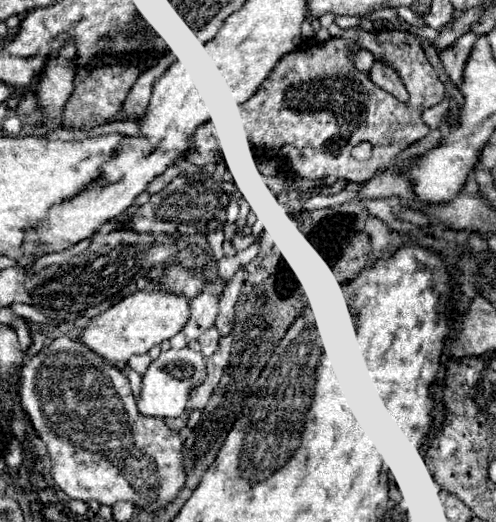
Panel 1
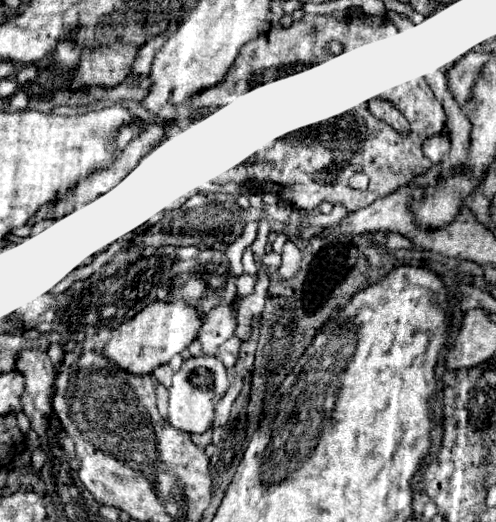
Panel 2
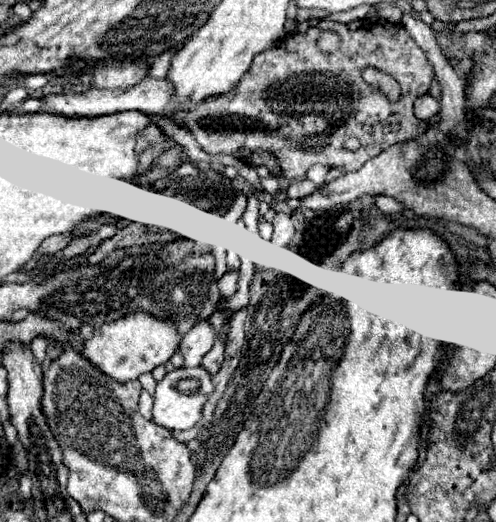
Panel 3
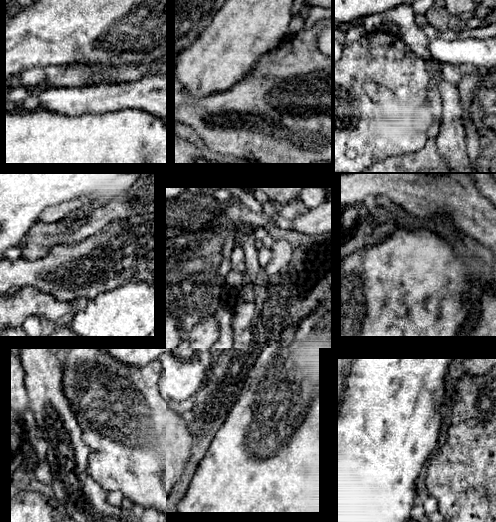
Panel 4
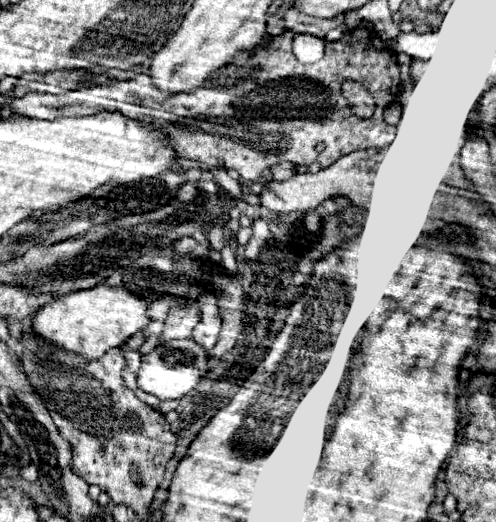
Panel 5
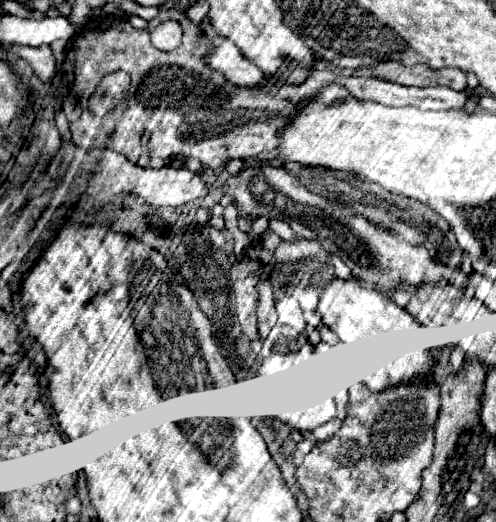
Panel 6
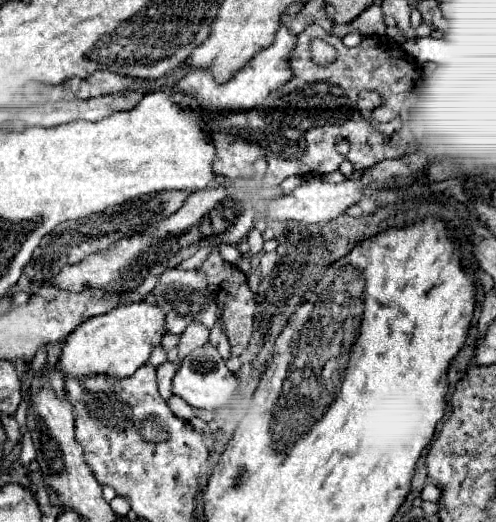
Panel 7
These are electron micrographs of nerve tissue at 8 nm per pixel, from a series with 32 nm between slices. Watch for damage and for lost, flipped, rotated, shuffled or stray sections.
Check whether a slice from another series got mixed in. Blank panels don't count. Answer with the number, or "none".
none

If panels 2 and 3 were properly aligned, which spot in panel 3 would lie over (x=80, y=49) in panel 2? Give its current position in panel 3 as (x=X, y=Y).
(x=93, y=58)

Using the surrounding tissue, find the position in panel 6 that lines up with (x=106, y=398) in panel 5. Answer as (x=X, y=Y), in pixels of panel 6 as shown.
(x=372, y=428)

